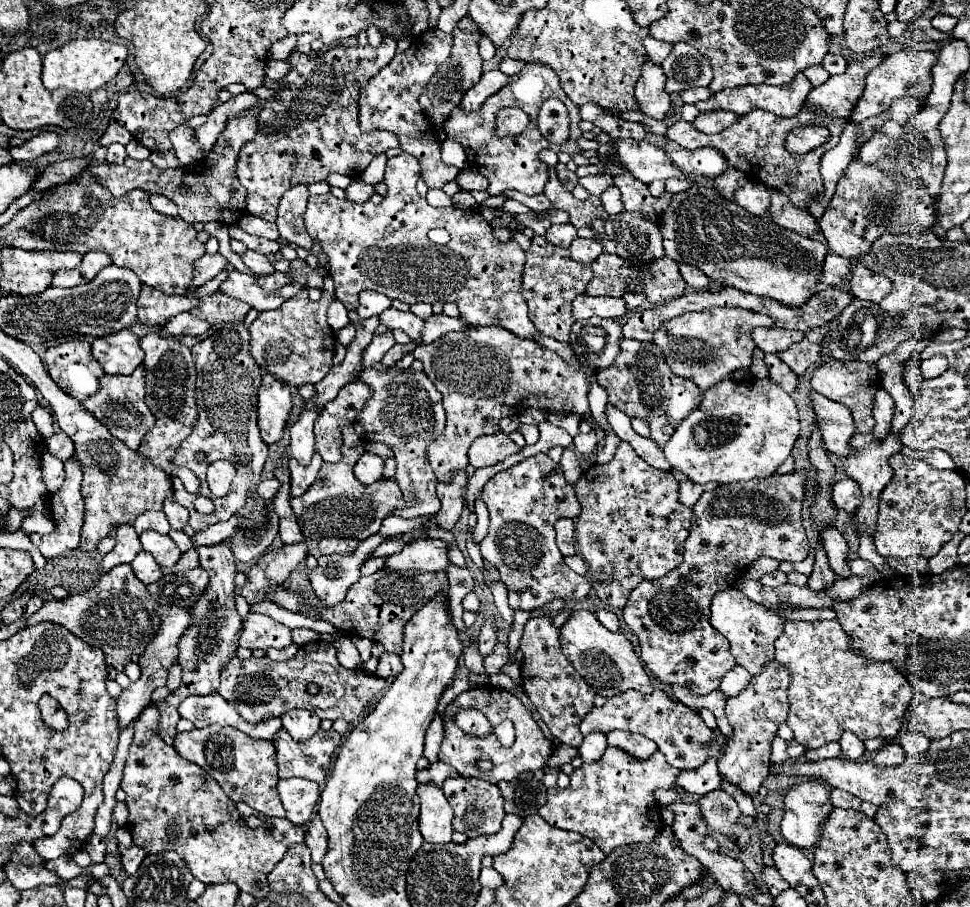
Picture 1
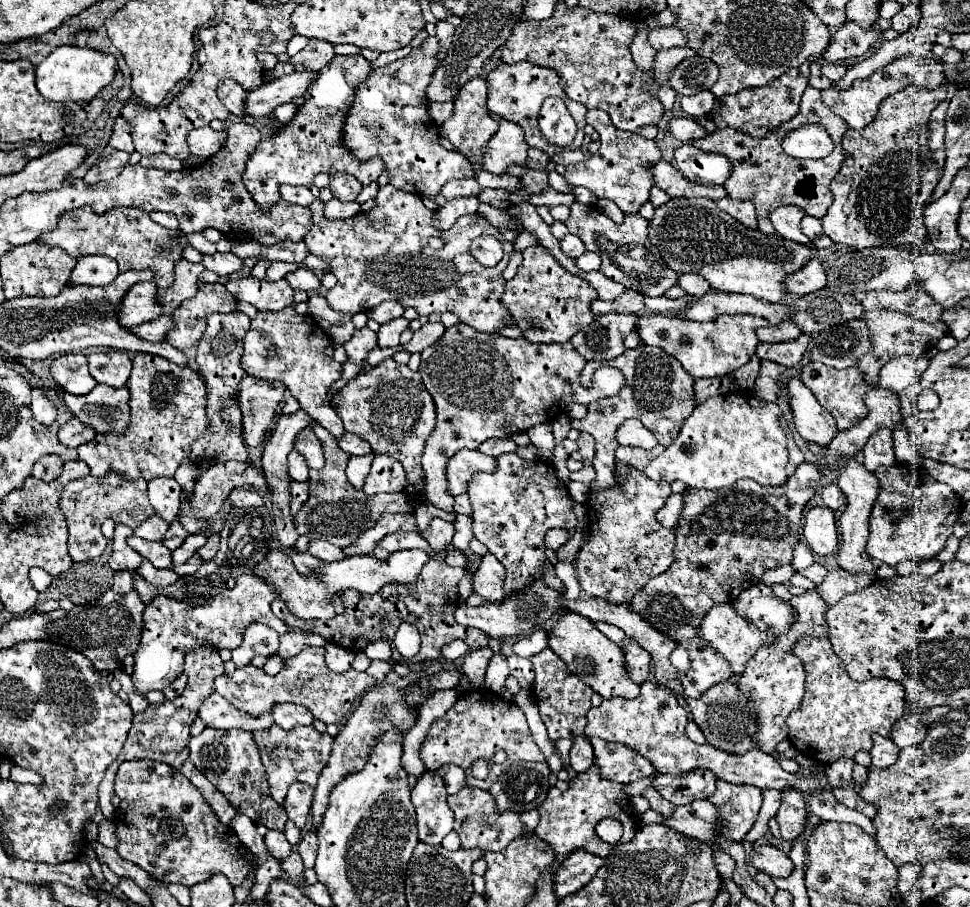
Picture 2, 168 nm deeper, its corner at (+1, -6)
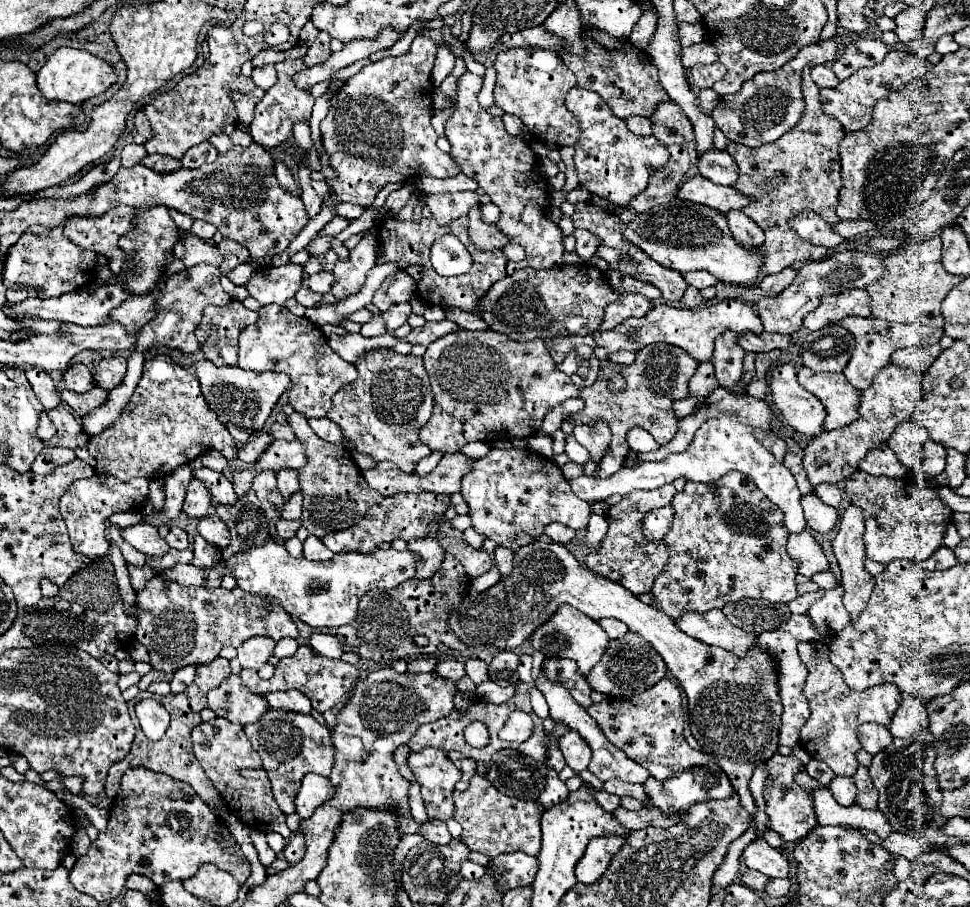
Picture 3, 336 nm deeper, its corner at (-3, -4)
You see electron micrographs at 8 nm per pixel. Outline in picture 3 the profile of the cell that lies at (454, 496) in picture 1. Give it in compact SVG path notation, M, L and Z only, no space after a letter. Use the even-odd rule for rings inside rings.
M430 523L430 535L422 537L422 539L412 539L408 543L408 549L420 555L420 563L418 563L418 573L416 579L430 579L434 571L440 569L442 561L444 561L444 549L440 545L438 537L438 525Z

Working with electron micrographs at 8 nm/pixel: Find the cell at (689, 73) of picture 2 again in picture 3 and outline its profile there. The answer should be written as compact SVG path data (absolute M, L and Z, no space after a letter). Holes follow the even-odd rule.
M714 61L710 65L694 65L690 71L690 81L698 87L698 89L706 89L712 87L716 81L720 81L726 75L726 67L720 61Z

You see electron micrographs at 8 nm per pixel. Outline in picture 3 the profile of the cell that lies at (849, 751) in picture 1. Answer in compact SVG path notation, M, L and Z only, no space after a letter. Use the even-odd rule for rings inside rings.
M836 775L836 777L830 781L828 789L832 791L834 799L836 799L840 805L852 805L852 803L854 803L856 785L854 785L852 777L846 777L846 775L840 777L840 775Z

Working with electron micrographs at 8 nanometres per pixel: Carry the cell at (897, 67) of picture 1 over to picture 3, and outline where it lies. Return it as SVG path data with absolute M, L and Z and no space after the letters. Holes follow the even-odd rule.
M890 51L882 63L854 73L852 77L848 77L846 81L840 81L832 89L820 89L820 103L822 103L824 113L838 119L846 131L858 131L870 123L876 101L884 99L886 93L898 91L906 83L926 75L926 71L928 71L926 59L920 59L920 57L906 53L906 51Z

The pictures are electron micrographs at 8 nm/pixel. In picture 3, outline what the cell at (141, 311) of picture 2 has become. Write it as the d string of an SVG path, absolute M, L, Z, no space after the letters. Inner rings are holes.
M114 283L114 285L104 285L100 289L96 289L94 293L88 293L88 289L78 289L72 293L66 293L62 297L56 299L26 299L22 303L8 303L4 305L4 309L10 309L10 313L30 313L36 317L46 317L46 319L58 319L58 321L68 321L68 323L76 323L80 327L90 327L90 325L106 325L110 323L110 311L116 309L118 305L122 305L128 299L128 291Z

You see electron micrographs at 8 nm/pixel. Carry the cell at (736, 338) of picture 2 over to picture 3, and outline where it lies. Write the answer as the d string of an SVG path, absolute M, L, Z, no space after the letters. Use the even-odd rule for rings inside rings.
M726 299L708 307L698 307L698 309L682 309L682 307L674 307L674 305L654 305L646 317L640 319L630 319L624 321L622 325L618 325L618 329L612 329L610 333L602 333L598 335L598 345L608 349L610 353L620 351L620 349L630 349L630 351L640 351L642 347L650 345L650 343L670 343L674 347L682 347L690 357L694 357L698 363L712 363L714 361L714 341L718 335L722 335L724 331L734 331L736 335L742 335L746 331L752 333L762 333L762 321L756 313L756 309L752 305L746 305L742 301L734 301L734 299Z

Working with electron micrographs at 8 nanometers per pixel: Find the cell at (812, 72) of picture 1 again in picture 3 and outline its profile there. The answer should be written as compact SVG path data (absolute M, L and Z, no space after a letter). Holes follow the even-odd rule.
M816 65L812 69L812 79L820 87L836 87L840 83L838 77L834 75L834 71L828 65Z

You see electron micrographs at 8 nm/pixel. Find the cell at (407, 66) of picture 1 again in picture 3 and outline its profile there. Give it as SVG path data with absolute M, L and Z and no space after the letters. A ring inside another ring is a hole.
M418 35L412 41L412 47L406 55L386 57L382 61L366 65L360 73L350 77L342 93L330 101L330 111L326 119L320 123L322 145L330 155L332 169L338 171L338 179L330 183L330 187L338 193L338 201L358 203L368 207L376 193L388 183L416 183L420 177L450 177L460 173L458 163L444 151L436 147L436 131L430 123L432 119L432 67L436 57L436 41L426 35Z

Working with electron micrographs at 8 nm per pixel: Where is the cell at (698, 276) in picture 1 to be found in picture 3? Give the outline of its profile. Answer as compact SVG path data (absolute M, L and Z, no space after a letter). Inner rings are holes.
M692 271L692 273L686 273L684 279L686 279L688 285L692 285L692 287L696 287L696 289L712 287L712 285L718 283L718 281L714 281L714 275L710 275L710 273L706 273L706 271Z

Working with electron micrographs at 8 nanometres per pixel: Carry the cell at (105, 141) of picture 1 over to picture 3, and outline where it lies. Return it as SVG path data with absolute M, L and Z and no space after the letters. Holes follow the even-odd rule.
M138 111L134 115L134 127L136 127L136 135L134 135L134 143L144 143L146 139L150 139L152 135L152 129L150 129L150 123L146 119L146 115L142 111Z

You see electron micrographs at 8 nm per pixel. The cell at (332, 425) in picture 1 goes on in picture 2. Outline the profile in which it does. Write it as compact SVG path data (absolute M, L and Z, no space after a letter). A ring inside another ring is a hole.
M310 427L302 429L296 439L294 439L294 449L306 459L306 465L310 469L322 469L324 467L324 457L322 457L322 445L312 433Z

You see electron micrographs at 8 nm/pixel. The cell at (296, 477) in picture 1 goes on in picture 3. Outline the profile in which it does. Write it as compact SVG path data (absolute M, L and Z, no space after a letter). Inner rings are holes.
M294 493L292 497L288 497L288 501L284 503L284 511L282 517L284 519L300 519L302 513L302 493Z

